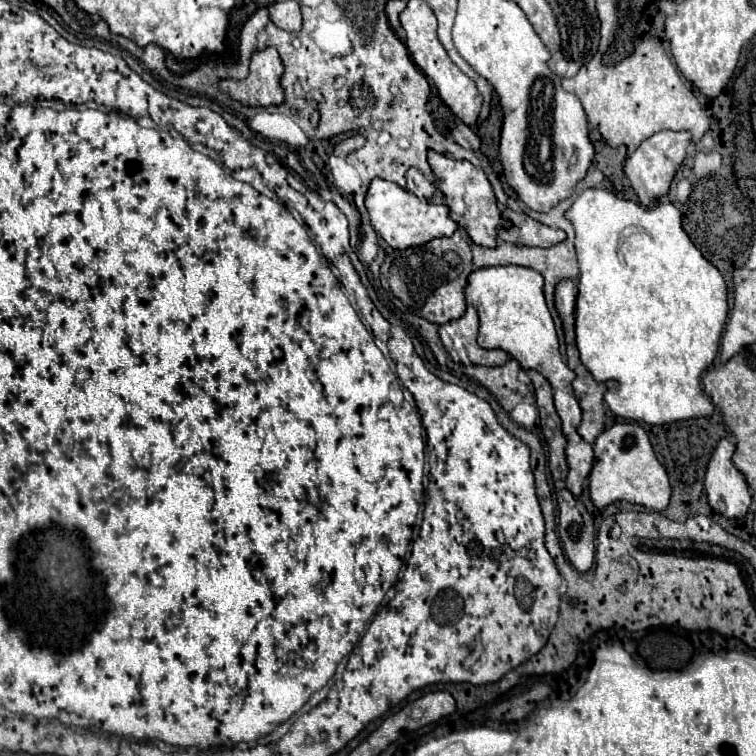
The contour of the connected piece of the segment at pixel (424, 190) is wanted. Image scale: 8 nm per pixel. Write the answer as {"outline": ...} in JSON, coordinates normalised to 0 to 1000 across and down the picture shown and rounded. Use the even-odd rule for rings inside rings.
{"outline":[[[552,222],[538,228],[538,251],[546,254],[554,265],[567,265],[575,257],[575,246]]]}

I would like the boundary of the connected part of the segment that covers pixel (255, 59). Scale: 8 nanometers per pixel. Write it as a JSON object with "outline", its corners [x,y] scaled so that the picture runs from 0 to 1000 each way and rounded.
{"outline":[[[353,61],[335,69],[329,98],[324,106],[295,103],[290,106],[290,116],[324,140],[374,138],[377,127],[369,111],[372,98],[374,82],[369,77],[369,69],[361,61]]]}

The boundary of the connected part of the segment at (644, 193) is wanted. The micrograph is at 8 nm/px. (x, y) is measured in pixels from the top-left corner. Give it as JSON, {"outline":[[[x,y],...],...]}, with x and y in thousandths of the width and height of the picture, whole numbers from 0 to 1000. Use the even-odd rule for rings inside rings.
{"outline":[[[877,172],[877,175],[869,175],[864,177],[861,183],[856,183],[853,188],[845,190],[845,196],[829,206],[829,214],[827,214],[827,230],[837,246],[837,251],[843,254],[848,270],[861,270],[866,262],[872,259],[880,259],[888,241],[890,241],[890,233],[896,228],[896,222],[901,220],[906,204],[909,204],[909,193],[914,188],[914,177],[911,175],[888,175],[888,172]]]}

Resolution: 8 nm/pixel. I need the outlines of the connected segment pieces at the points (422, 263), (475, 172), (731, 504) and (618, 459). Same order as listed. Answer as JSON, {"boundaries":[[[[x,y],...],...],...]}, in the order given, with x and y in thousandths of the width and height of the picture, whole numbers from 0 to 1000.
{"boundaries":[[[[607,307],[594,315],[575,315],[560,325],[520,331],[512,370],[517,386],[552,418],[575,426],[591,429],[602,421],[610,421],[615,413],[615,378],[626,357],[623,328]]],[[[567,198],[567,217],[575,230],[575,243],[586,254],[589,270],[594,272],[599,291],[618,302],[618,310],[628,323],[652,328],[657,323],[657,302],[663,296],[663,280],[657,275],[657,262],[642,228],[626,220],[620,212],[591,209],[586,204],[578,204],[575,198]]],[[[956,579],[951,582],[935,614],[933,651],[946,677],[959,685],[983,685],[993,669],[993,653],[985,630],[970,614],[972,590]]],[[[819,558],[798,569],[787,587],[787,611],[779,624],[779,653],[790,672],[813,661],[829,661],[861,675],[880,675],[888,659],[888,643],[880,619],[869,611],[856,571],[843,558]]]]}

